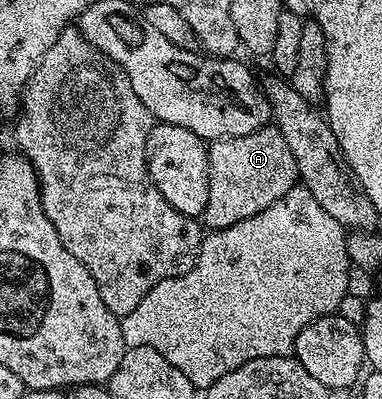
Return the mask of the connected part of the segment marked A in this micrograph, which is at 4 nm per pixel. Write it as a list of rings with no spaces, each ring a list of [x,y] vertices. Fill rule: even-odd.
[[[269,124],[246,136],[219,138],[208,146],[208,200],[202,212],[203,225],[213,230],[224,230],[240,220],[261,214],[271,204],[284,198],[286,192],[299,181],[294,154],[275,125]]]

